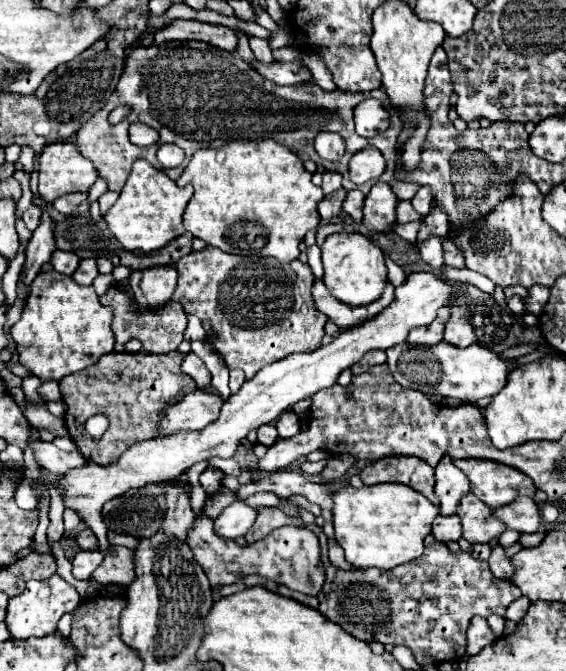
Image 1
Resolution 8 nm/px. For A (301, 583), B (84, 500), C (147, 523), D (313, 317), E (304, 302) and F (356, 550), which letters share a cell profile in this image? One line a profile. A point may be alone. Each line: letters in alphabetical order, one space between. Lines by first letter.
A
B
C
D E
F

